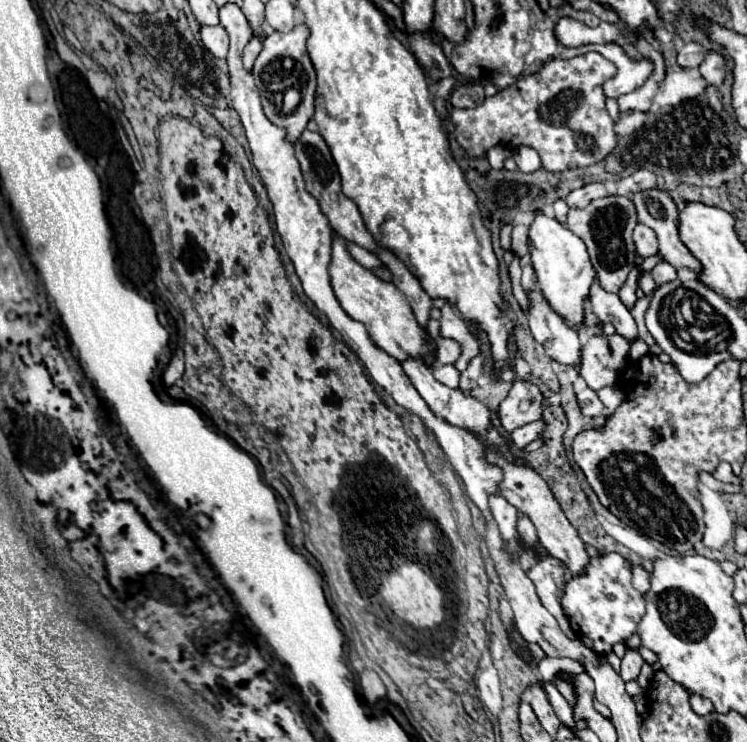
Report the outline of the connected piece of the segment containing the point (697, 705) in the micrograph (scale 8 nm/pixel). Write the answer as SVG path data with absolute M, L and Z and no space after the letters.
M690 695L690 705L692 705L694 713L698 713L698 715L708 715L712 711L712 703L700 695Z

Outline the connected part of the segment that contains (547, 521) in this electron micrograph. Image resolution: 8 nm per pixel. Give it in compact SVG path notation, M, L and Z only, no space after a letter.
M484 449L484 455L486 455L486 461L502 465L502 469L506 473L506 477L502 481L502 497L506 501L510 501L518 511L522 511L530 517L530 521L534 523L534 527L538 531L538 539L544 545L544 549L548 553L552 553L556 559L560 559L574 573L574 577L578 577L578 573L582 573L582 569L590 557L588 557L584 543L580 541L576 529L572 527L572 523L566 519L564 511L560 509L560 503L556 501L550 485L536 471L522 469L518 465L510 465L508 461L502 461L502 457L496 455L494 449Z

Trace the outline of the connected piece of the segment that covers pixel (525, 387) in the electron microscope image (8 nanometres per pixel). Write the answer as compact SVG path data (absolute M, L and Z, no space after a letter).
M516 381L508 397L500 403L498 417L502 421L502 427L508 433L512 433L522 425L540 419L542 403L544 403L544 393L538 385L530 381Z

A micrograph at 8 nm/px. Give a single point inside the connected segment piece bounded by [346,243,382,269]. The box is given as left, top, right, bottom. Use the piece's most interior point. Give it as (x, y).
(365, 258)

